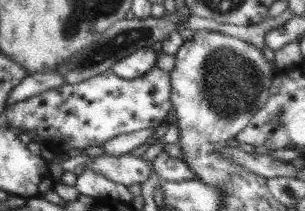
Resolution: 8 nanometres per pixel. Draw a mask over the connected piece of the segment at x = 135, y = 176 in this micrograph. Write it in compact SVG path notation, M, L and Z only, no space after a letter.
M105 152L93 159L94 161L89 164L84 164L85 168L98 171L106 178L124 184L124 186L130 187L132 184L141 184L150 176L150 162L130 153L112 156Z

